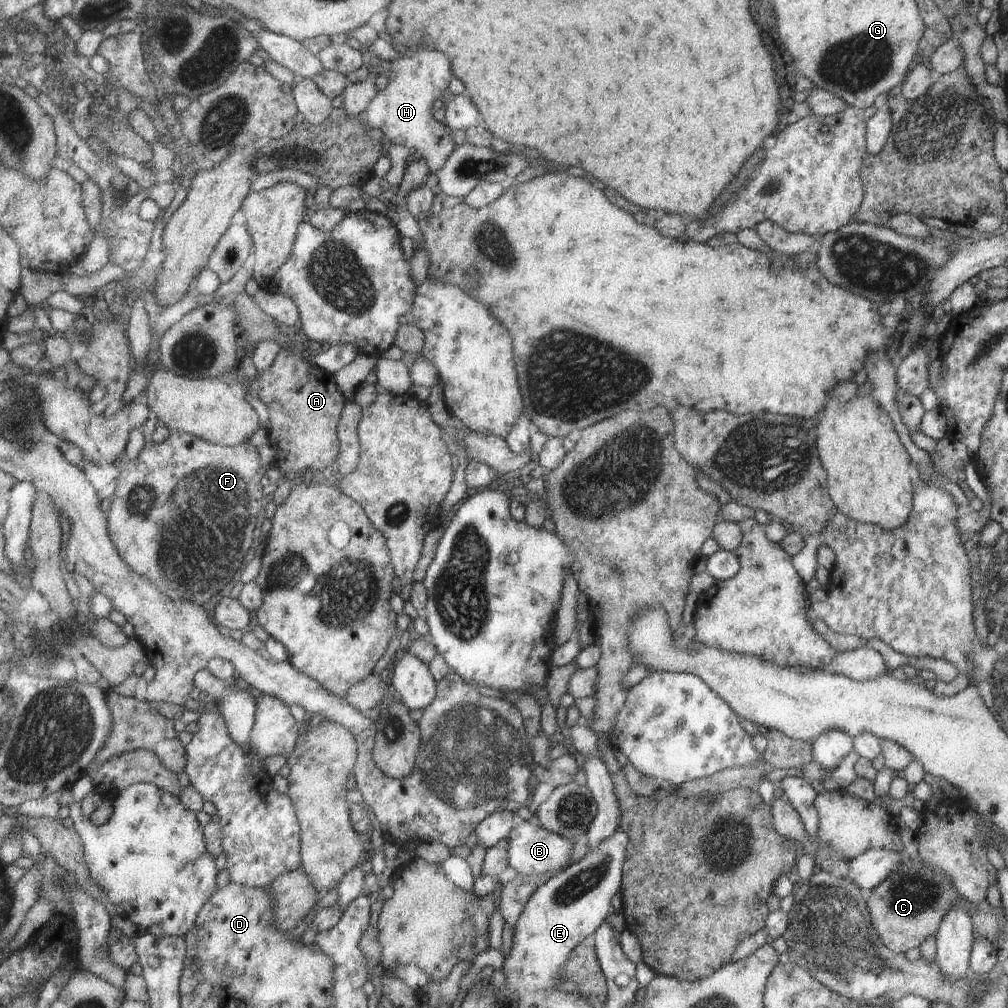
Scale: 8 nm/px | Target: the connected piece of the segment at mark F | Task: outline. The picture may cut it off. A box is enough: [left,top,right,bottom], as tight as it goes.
[107,430,265,605]

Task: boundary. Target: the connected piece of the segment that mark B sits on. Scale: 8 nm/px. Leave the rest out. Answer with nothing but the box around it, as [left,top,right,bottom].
[508,823,575,875]

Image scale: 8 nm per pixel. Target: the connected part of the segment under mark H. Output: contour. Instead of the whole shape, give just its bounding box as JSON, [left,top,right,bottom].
[365,44,455,174]

